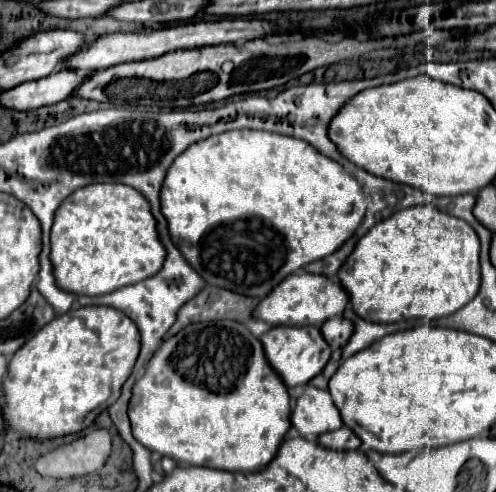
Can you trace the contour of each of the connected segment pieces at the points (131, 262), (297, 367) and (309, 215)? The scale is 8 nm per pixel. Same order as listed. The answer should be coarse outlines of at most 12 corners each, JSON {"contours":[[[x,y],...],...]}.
{"contours":[[[96,183],[56,211],[56,285],[104,295],[166,259],[146,197]],[[272,327],[260,337],[288,387],[330,359],[320,327]],[[226,131],[162,213],[208,285],[268,295],[334,253],[366,193],[296,137]]]}

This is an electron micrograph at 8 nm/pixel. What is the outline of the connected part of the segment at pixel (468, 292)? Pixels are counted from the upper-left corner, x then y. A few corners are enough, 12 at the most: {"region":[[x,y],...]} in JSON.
{"region":[[432,203],[340,269],[356,315],[440,319],[480,289],[476,231]]}

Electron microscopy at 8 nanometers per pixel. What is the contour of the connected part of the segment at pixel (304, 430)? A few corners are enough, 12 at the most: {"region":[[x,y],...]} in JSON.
{"region":[[306,385],[292,411],[300,435],[342,427],[328,391]]}

